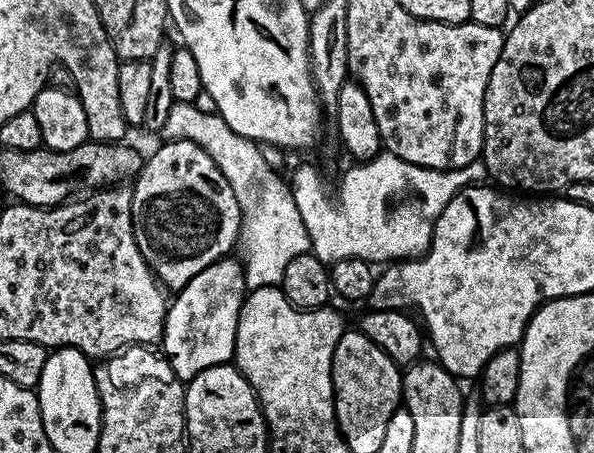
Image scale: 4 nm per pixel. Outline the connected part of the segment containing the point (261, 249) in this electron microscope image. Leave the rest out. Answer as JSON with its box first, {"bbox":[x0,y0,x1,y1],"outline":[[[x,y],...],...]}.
{"bbox":[163,101,309,290],"outline":[[[174,101],[167,114],[163,137],[165,141],[190,141],[203,147],[207,155],[215,159],[228,181],[236,182],[237,177],[241,177],[239,196],[243,202],[243,220],[239,249],[245,252],[243,268],[246,286],[250,290],[268,285],[280,286],[287,263],[309,252],[309,236],[307,227],[303,227],[303,218],[295,208],[295,199],[286,178],[273,173],[268,159],[261,154],[262,146],[231,131],[231,127],[227,127],[227,123],[216,112],[208,114],[199,111],[192,101]]]}

